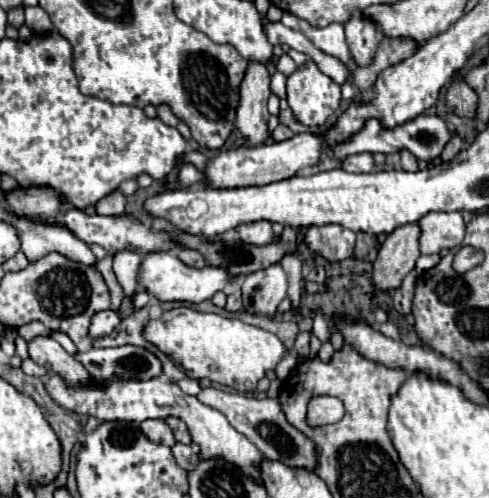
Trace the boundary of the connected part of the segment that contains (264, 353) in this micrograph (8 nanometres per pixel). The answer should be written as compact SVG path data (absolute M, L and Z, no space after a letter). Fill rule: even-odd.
M184 306L164 312L162 320L150 320L146 326L146 340L168 354L172 362L194 372L194 378L208 378L246 394L254 392L258 380L264 378L268 370L276 370L278 362L286 356L286 346L272 332Z

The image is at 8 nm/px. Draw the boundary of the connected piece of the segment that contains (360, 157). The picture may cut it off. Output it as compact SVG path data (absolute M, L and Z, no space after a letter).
M368 152L348 156L348 158L344 160L344 164L342 164L342 168L344 168L346 172L364 172L364 174L372 172L374 166L376 166L376 164L374 164L374 156L368 154Z

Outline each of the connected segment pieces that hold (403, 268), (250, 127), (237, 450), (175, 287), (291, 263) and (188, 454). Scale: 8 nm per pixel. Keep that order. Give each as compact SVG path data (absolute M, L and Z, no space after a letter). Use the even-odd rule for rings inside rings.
M406 224L388 234L372 264L372 282L378 290L394 292L400 288L404 276L414 270L420 258L418 224Z
M250 62L240 86L240 104L236 112L238 134L250 144L260 146L270 138L268 132L268 96L270 74L260 62Z
M52 374L46 382L46 392L54 402L58 402L62 408L72 410L76 414L86 414L94 416L100 420L126 420L126 422L142 422L148 418L166 418L166 416L178 416L180 420L186 422L188 432L192 436L192 444L198 446L198 454L208 460L208 458L224 458L226 462L242 468L242 472L252 478L254 482L260 482L260 462L262 462L262 452L240 432L236 432L226 416L202 402L198 402L196 396L184 394L178 384L172 384L166 376L158 376L152 380L120 380L114 378L112 382L102 382L94 384L82 390L74 390L62 382L56 374Z
M166 250L148 252L144 256L144 260L140 264L140 272L138 272L140 288L150 292L152 296L156 296L160 302L192 302L192 304L198 304L202 300L210 300L228 282L232 282L232 278L224 270L218 270L212 266L206 266L202 270L194 270L194 268L182 264L176 256L172 256L172 252L166 252Z
M288 254L286 258L282 258L282 268L288 274L288 298L292 302L292 312L298 314L298 304L302 294L302 264L298 256Z
M174 444L172 446L172 454L174 454L178 466L184 468L186 472L194 470L198 466L198 462L200 462L198 454L192 450L192 446L186 446L186 444Z

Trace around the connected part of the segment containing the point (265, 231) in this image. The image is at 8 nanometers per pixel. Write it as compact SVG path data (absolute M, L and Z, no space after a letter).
M266 220L242 224L242 226L238 226L238 234L240 234L242 242L250 242L254 246L264 246L264 244L270 244L274 240L272 224Z

